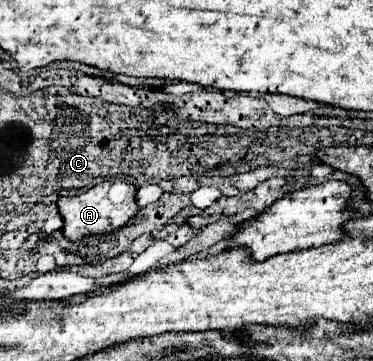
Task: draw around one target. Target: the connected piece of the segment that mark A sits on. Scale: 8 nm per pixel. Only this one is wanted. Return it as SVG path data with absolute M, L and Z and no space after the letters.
M111 178L111 180L105 180L97 186L93 186L91 190L85 190L79 196L59 198L57 206L65 220L63 236L71 242L81 242L89 236L103 236L103 234L123 228L139 212L139 206L135 202L135 192L137 192L137 188L131 182L127 182L125 178Z

